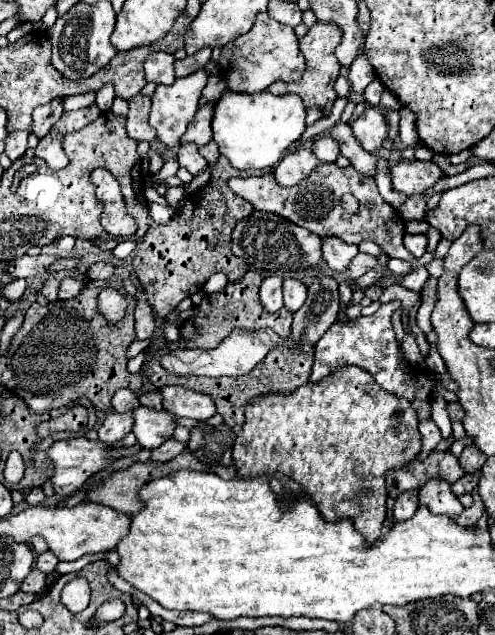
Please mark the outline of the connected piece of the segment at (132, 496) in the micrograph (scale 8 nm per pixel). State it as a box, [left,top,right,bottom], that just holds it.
[88,449,208,515]

